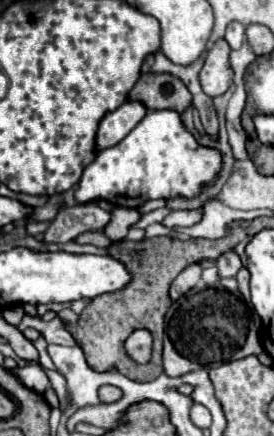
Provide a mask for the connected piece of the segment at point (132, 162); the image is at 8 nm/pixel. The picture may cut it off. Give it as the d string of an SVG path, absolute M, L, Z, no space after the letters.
M173 110L147 112L145 118L117 144L101 150L95 160L83 170L81 182L75 188L77 202L103 198L115 206L139 208L139 204L155 198L197 196L203 184L217 178L221 162L215 162L215 150L203 148L185 128L181 116Z

